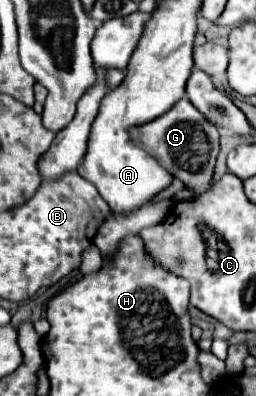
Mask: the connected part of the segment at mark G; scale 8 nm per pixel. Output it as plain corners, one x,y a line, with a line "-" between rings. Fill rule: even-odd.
187,99
177,101
167,113
159,115
157,119
131,127
129,137
137,147
145,149
173,177
179,177
195,193
203,193
211,185
213,167
219,153
219,133
217,127
205,121
205,117
201,117
201,113
197,113
197,109

